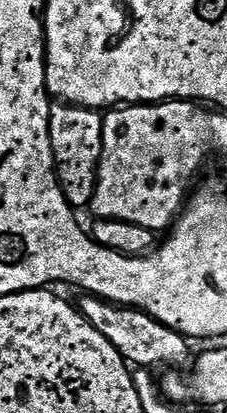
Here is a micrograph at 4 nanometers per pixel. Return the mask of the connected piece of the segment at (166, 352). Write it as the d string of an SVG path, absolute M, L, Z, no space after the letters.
M85 294L83 298L78 303L80 314L86 317L86 321L90 321L90 325L94 325L94 329L98 329L98 333L102 333L102 337L106 337L106 341L110 341L110 345L114 345L114 349L118 349L124 362L133 368L157 369L165 363L165 368L180 369L189 362L189 340L172 327L162 325L150 317L147 311L121 307L106 299L97 299L95 295Z

